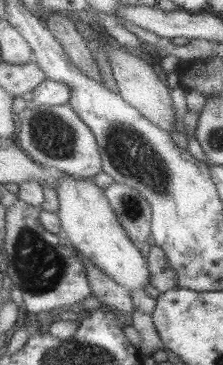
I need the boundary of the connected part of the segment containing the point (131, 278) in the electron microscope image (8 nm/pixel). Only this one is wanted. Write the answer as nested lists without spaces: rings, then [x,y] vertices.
[[[63,172],[64,175],[56,182],[56,194],[59,202],[58,215],[63,227],[64,235],[73,243],[86,259],[89,259],[98,269],[101,269],[115,284],[125,288],[130,292],[143,292],[146,281],[149,282],[149,274],[143,256],[139,253],[139,248],[132,243],[128,233],[121,228],[121,223],[116,213],[108,203],[104,190],[93,183],[93,180],[86,177],[76,177]]]

